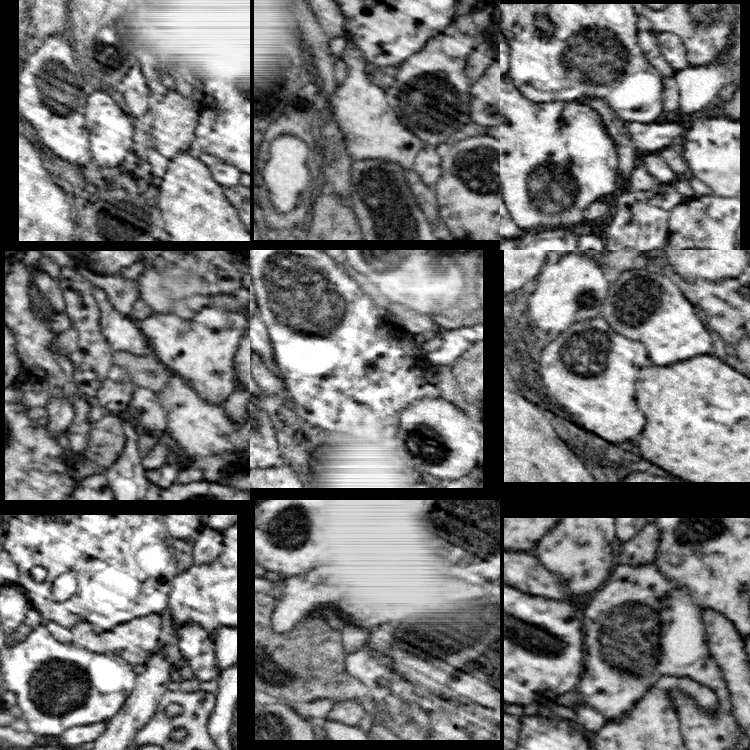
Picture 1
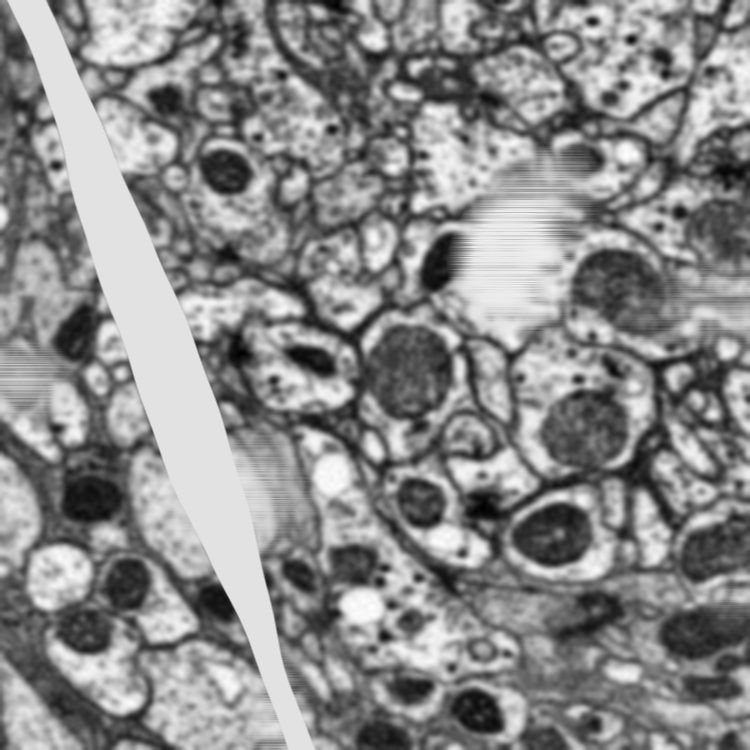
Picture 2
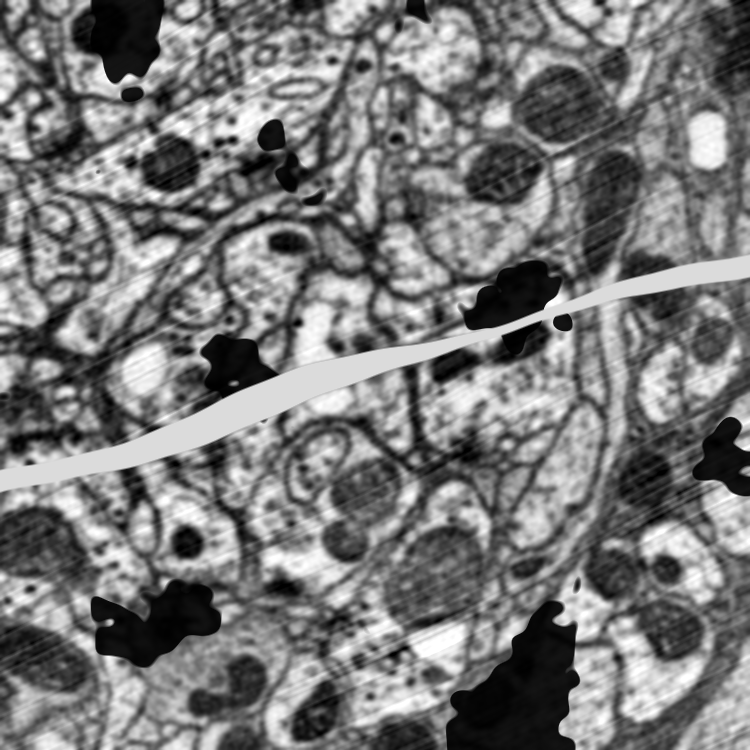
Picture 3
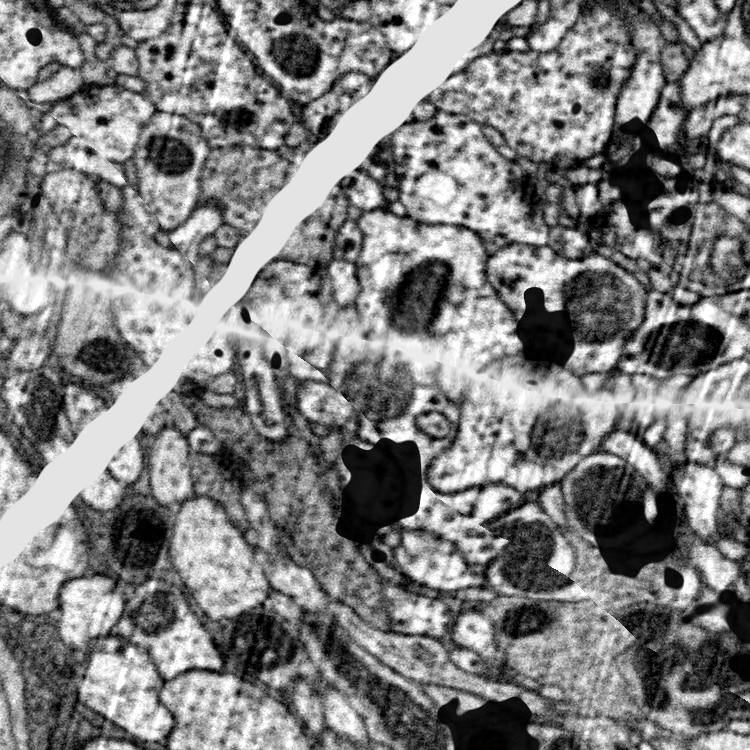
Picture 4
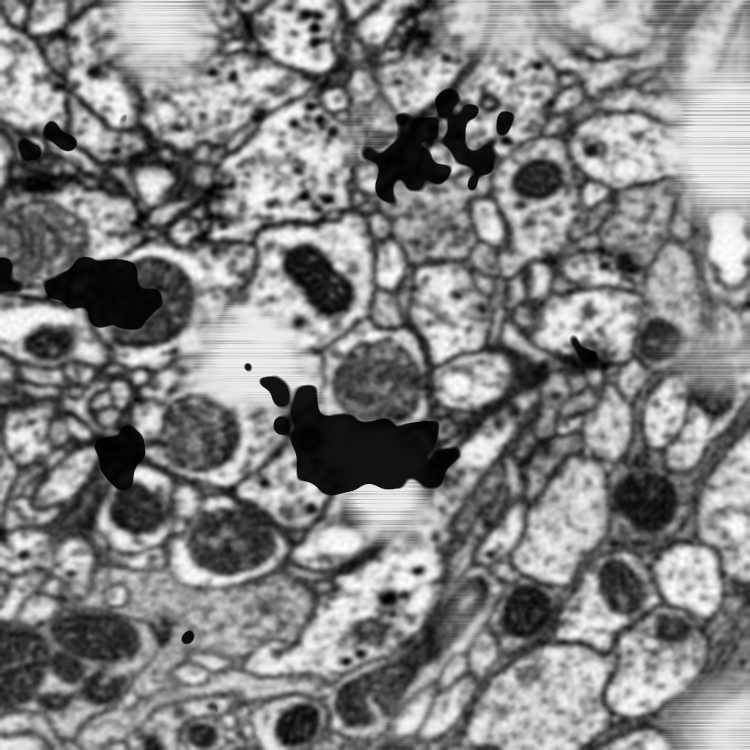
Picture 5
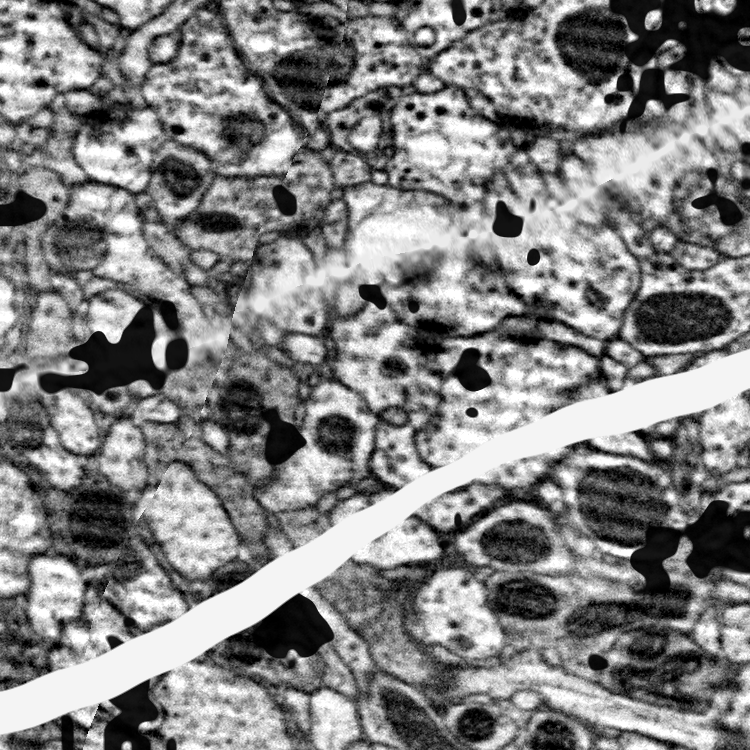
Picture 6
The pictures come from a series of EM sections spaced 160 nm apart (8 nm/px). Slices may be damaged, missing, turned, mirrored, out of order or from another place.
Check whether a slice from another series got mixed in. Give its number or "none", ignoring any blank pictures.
none

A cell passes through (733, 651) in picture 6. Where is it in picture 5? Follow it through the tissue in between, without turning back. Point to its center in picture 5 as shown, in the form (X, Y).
(37, 608)

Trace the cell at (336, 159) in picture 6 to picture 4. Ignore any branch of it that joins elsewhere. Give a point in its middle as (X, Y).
(365, 193)

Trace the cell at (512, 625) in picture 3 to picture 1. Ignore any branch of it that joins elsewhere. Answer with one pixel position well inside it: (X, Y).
(749, 354)

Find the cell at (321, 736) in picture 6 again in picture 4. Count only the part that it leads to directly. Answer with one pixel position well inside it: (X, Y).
(342, 719)

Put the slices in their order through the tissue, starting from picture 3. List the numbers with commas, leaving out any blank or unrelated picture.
3, 1, 2, 5, 4, 6

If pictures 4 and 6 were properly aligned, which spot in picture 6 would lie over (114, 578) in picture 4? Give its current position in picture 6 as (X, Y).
(74, 546)

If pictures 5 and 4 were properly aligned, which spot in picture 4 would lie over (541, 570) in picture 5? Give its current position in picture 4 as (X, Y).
(238, 590)

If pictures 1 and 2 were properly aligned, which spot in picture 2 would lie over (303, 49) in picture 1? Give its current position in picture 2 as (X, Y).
(20, 66)

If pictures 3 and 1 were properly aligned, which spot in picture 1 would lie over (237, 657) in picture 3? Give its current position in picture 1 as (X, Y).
(273, 628)

